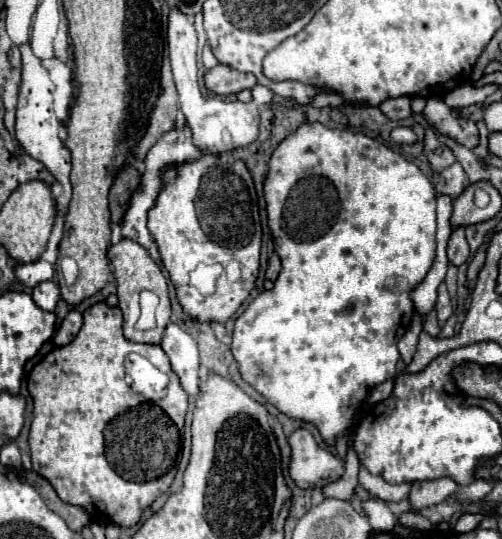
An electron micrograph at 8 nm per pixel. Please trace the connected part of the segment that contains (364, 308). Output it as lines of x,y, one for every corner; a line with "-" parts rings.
314,122
300,126
274,150
268,162
264,198
268,210
268,226
274,236
276,254
282,260
282,270
278,280
274,282
274,288
262,292
260,302
252,300
244,310
244,314
236,318
230,350
238,362
242,380
246,380
256,392
260,392
270,404
274,404
288,418
310,422
312,426
316,426
324,444
334,446
338,436
352,426
352,420
360,410
360,406
366,402
370,390
380,382
394,378
398,372
396,364
400,360
400,352
396,344
398,338
402,338
404,332
408,330
410,318
414,314
414,306
408,294
418,282
424,280
436,256
436,190
418,166
404,160
400,154
392,152
384,144
358,132
350,132
344,128
328,128
324,124

